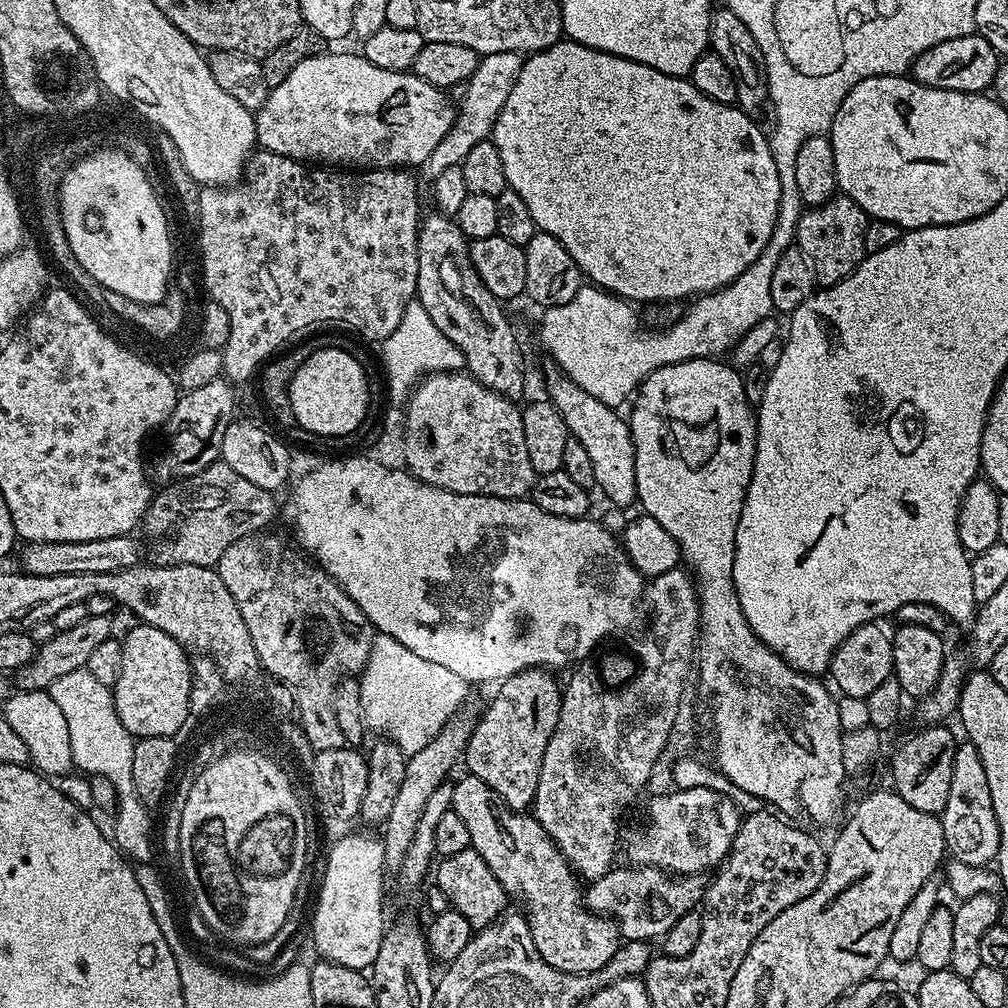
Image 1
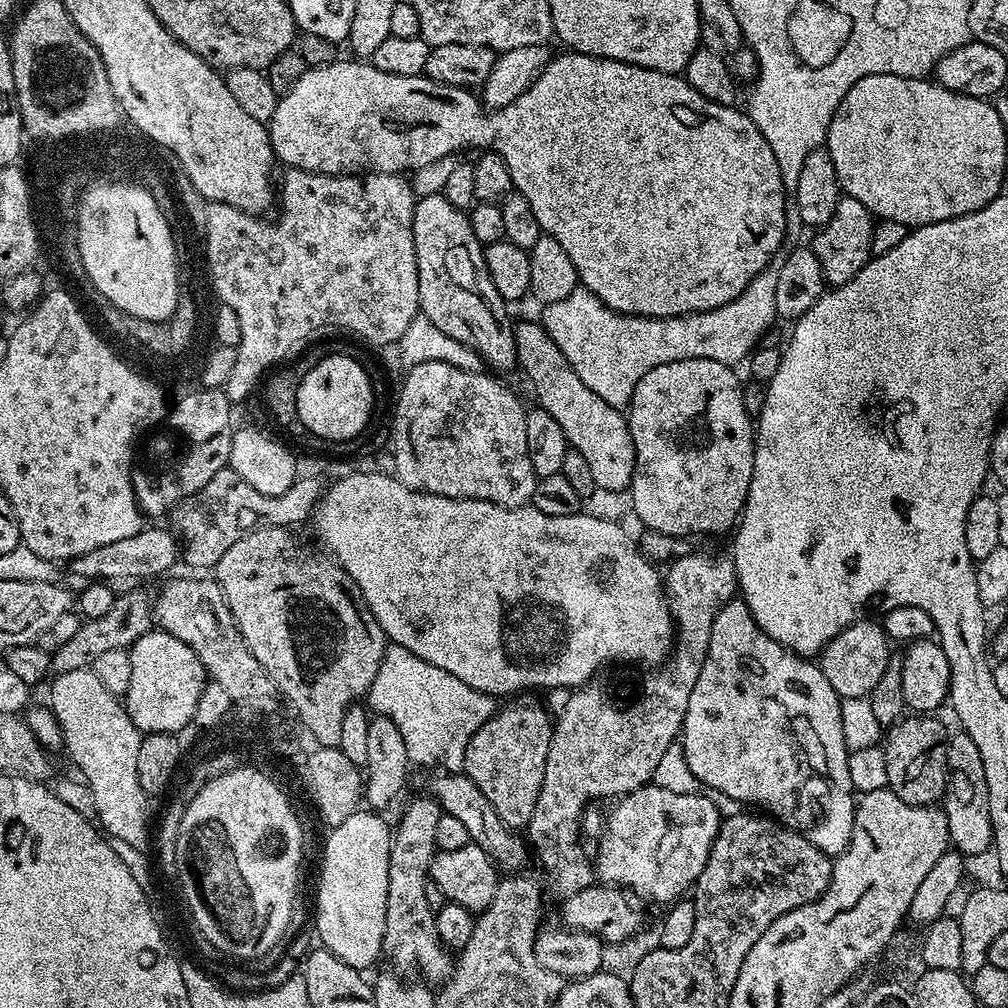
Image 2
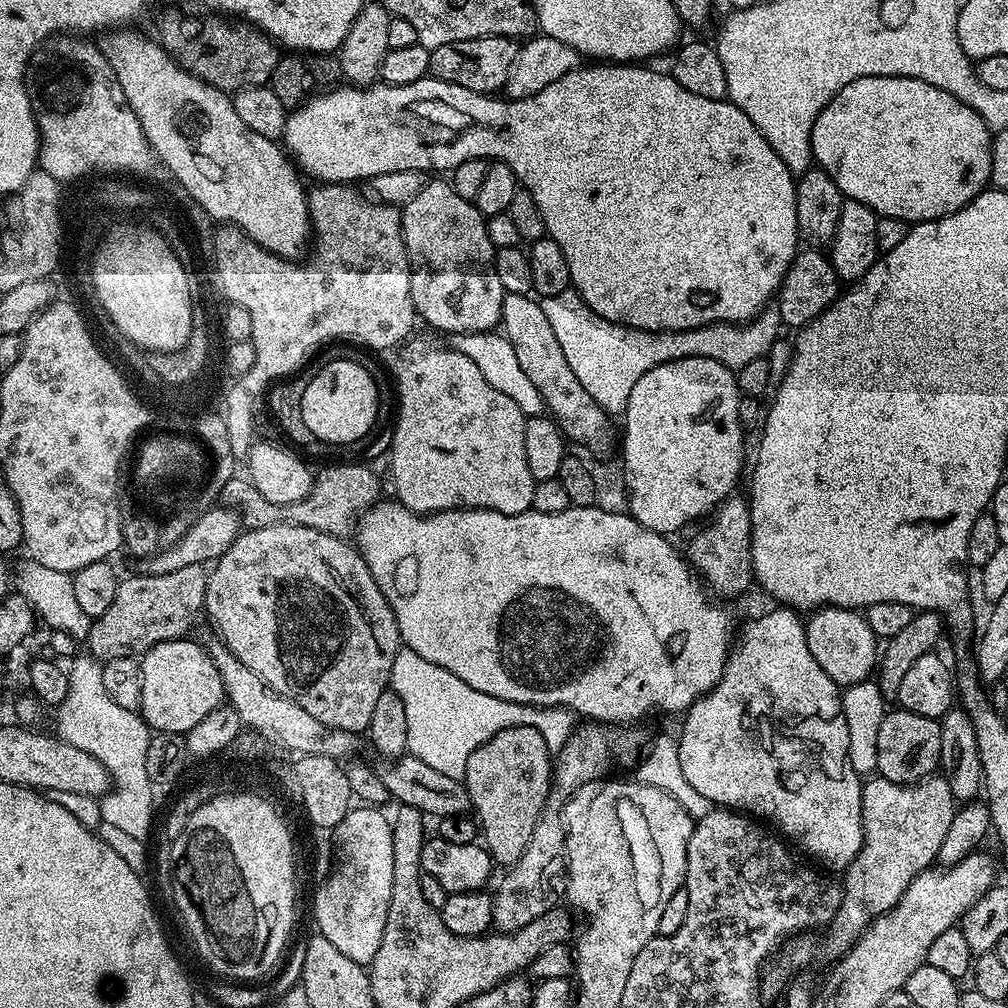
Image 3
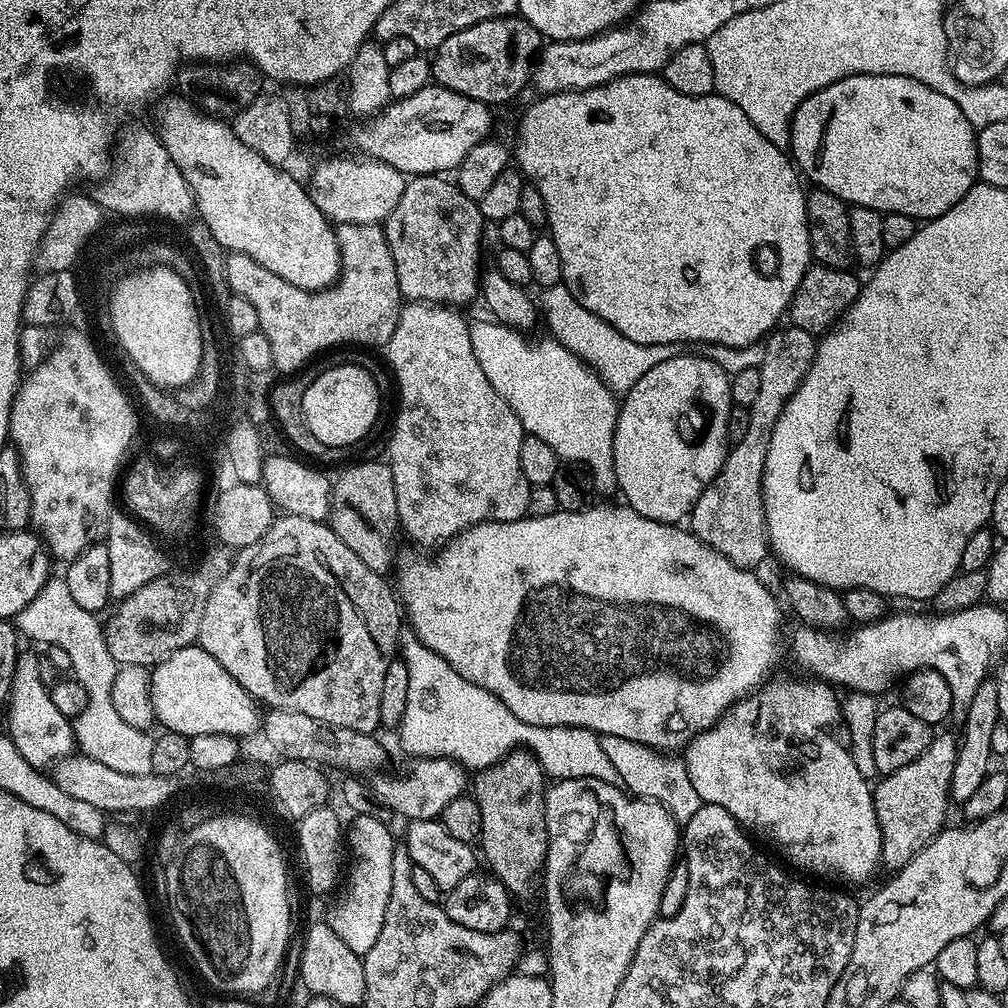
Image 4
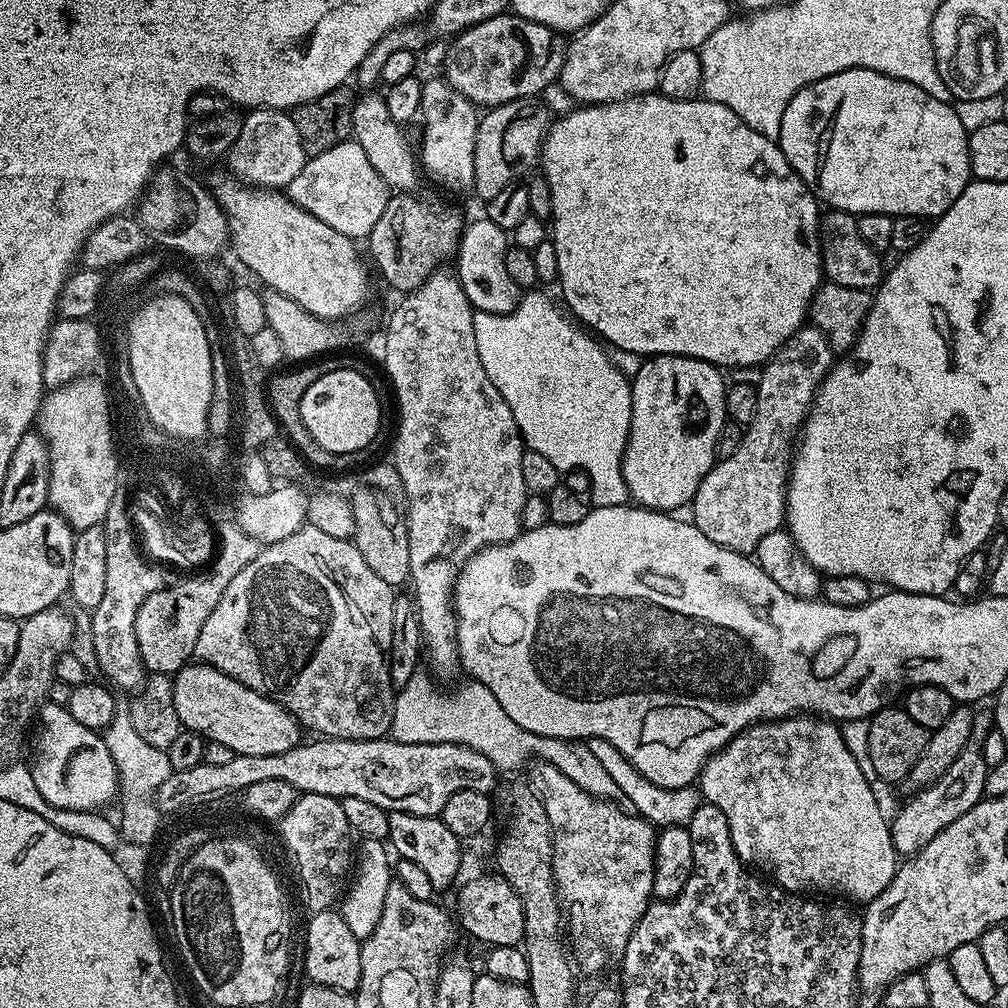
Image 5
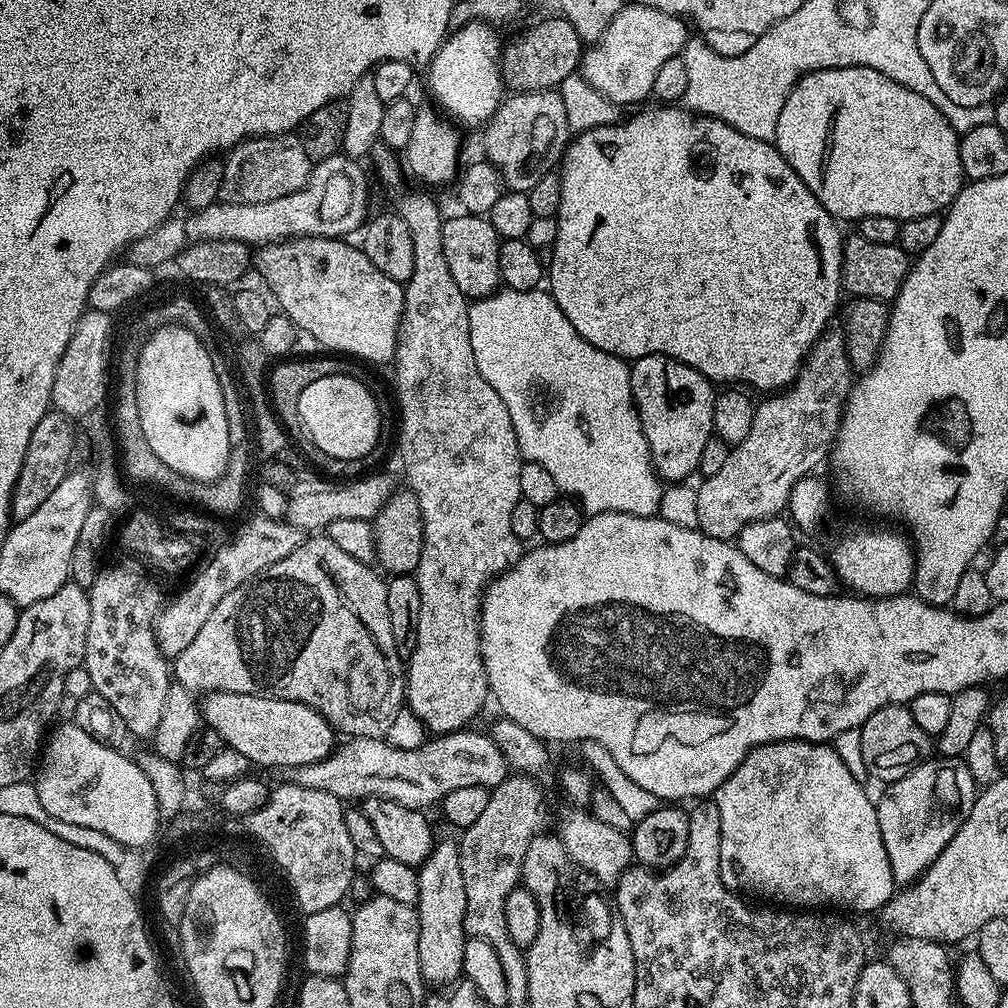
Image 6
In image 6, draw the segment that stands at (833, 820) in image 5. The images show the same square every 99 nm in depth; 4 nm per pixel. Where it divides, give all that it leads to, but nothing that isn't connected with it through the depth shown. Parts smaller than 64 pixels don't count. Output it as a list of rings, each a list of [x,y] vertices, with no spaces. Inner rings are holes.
[[[784,740],[780,744],[763,744],[750,750],[750,754],[746,754],[744,761],[734,770],[734,774],[730,774],[730,778],[722,782],[722,786],[714,794],[722,822],[722,842],[720,843],[722,882],[737,894],[753,892],[756,896],[765,896],[768,899],[765,901],[775,902],[780,906],[791,906],[796,910],[816,910],[819,909],[819,904],[833,904],[836,907],[833,909],[836,910],[853,908],[856,912],[879,913],[894,895],[894,881],[890,859],[887,857],[882,833],[878,826],[877,805],[873,797],[868,797],[868,790],[865,785],[856,781],[854,774],[850,774],[850,770],[846,770],[846,762],[838,758],[836,749],[831,743],[811,744],[809,740]]]

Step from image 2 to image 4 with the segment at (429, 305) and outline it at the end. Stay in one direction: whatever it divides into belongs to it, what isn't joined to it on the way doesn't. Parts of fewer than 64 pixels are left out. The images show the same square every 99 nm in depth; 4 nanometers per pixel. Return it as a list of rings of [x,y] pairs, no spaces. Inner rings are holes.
[[[440,174],[408,180],[398,206],[383,225],[398,270],[401,297],[408,302],[464,306],[481,295],[480,243],[486,221],[477,201],[466,198],[451,179]]]

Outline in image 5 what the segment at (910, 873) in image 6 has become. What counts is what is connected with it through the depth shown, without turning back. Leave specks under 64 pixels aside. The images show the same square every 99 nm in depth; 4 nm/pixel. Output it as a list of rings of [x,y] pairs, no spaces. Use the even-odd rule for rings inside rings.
[[[988,709],[973,713],[974,724],[971,727],[970,738],[963,750],[959,752],[958,758],[943,772],[940,779],[931,784],[921,787],[914,796],[910,797],[897,812],[895,818],[891,819],[891,836],[894,846],[899,855],[909,856],[920,852],[922,846],[930,842],[932,838],[951,822],[966,814],[982,800],[985,790],[985,782],[989,770],[984,760],[982,744],[985,736],[995,729],[995,717]]]

